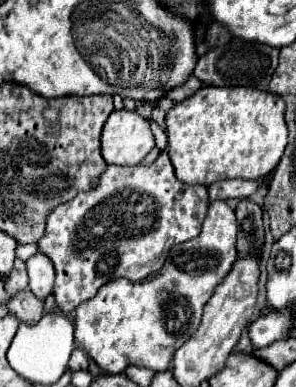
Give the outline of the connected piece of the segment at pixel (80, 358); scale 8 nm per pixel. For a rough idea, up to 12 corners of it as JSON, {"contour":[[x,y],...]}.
{"contour":[[82,349],[70,355],[70,371],[88,371],[90,363]]}

